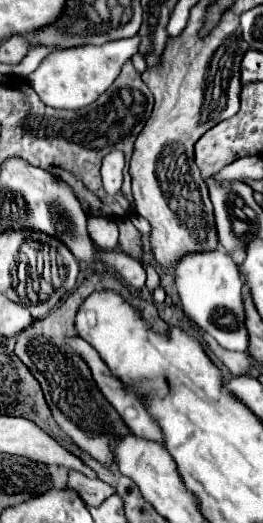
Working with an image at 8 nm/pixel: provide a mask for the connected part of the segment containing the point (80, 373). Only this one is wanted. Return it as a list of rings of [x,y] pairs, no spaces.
[[[92,274],[86,278],[86,282],[76,288],[54,312],[50,312],[46,318],[36,320],[34,324],[30,324],[26,330],[22,330],[16,336],[16,356],[28,366],[28,370],[32,372],[32,376],[40,382],[44,398],[52,410],[52,416],[56,420],[56,424],[86,452],[90,452],[98,462],[102,462],[104,466],[112,468],[114,466],[114,454],[110,450],[110,444],[122,436],[128,436],[130,430],[124,424],[124,420],[120,418],[120,414],[114,410],[114,406],[102,396],[102,392],[98,390],[92,372],[88,368],[88,364],[74,352],[68,348],[66,338],[70,336],[78,336],[76,328],[74,328],[74,316],[80,308],[80,304],[96,290],[114,290],[116,294],[120,294],[122,298],[126,298],[126,302],[130,306],[134,306],[136,310],[140,310],[140,316],[150,324],[150,328],[164,336],[168,334],[168,324],[160,320],[156,306],[148,304],[146,300],[138,300],[134,296],[130,296],[128,288],[114,276],[108,274]]]

